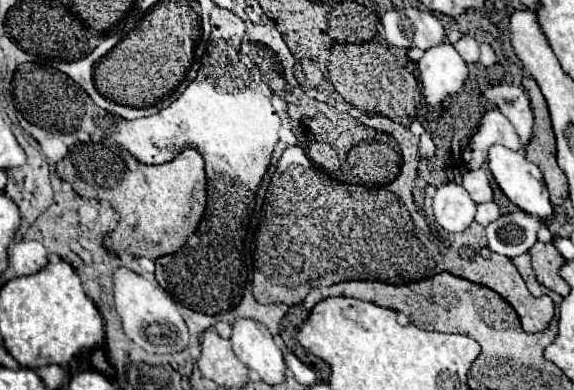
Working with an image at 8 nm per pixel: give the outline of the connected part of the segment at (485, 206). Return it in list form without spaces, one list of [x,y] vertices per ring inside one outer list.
[[[480,203],[480,205],[476,205],[476,221],[480,223],[480,225],[488,225],[488,223],[492,223],[492,221],[496,221],[500,217],[500,213],[498,213],[498,207],[496,207],[496,203]]]

